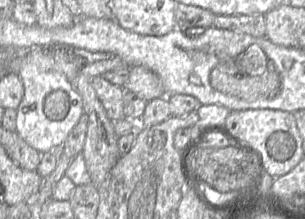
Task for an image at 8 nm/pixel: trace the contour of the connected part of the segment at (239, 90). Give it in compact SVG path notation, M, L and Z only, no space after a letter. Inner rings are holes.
M268 61L260 77L236 77L220 69L213 69L209 76L210 85L217 91L247 102L266 100L279 93L279 75Z

